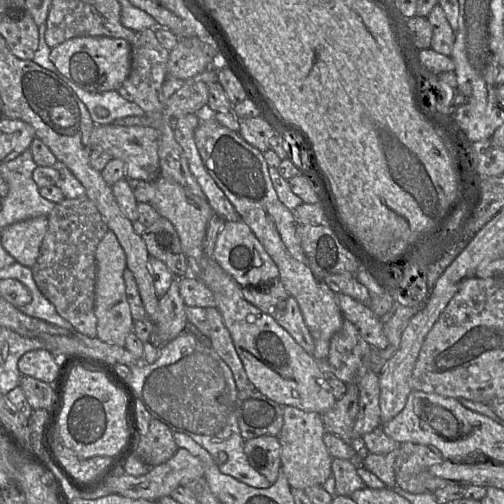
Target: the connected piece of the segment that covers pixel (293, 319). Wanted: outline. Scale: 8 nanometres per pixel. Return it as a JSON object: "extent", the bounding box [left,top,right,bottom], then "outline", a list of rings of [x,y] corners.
{"extent":[276,296,315,354],"outline":[[[289,296],[285,301],[283,315],[276,320],[294,340],[309,354],[315,349],[315,339],[311,335],[297,300]]]}

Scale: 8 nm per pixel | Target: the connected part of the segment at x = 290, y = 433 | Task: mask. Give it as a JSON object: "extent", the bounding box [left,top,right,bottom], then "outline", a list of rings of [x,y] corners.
{"extent":[279,406,332,490],"outline":[[[282,406],[284,423],[279,433],[281,445],[281,471],[287,477],[291,488],[305,490],[314,485],[323,485],[332,475],[330,456],[323,436],[326,433],[322,414],[306,412],[293,406]]]}

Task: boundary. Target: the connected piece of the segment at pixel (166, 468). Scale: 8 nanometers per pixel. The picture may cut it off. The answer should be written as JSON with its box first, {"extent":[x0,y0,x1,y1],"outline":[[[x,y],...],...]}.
{"extent":[105,448,203,501],"outline":[[[178,448],[167,462],[152,467],[148,473],[141,476],[113,475],[105,486],[123,497],[157,501],[170,496],[177,487],[203,476],[201,460],[187,449]]]}

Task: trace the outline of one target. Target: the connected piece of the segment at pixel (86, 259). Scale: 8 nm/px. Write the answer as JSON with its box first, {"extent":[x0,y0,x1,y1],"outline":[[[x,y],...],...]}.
{"extent":[31,196,108,337],"outline":[[[86,196],[65,198],[48,215],[48,230],[40,247],[36,263],[31,267],[40,292],[54,305],[57,313],[78,332],[97,337],[94,314],[97,245],[108,231],[93,202]]]}

